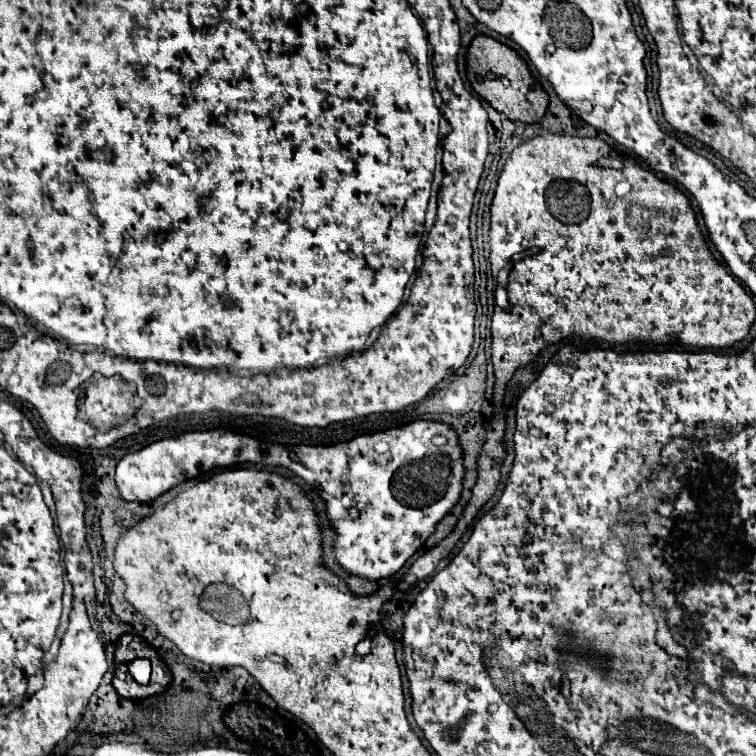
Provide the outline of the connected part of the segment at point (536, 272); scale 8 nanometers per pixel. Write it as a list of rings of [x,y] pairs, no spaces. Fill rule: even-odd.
[[[545,134],[537,136],[533,140],[523,142],[517,146],[511,156],[507,158],[503,172],[497,182],[497,190],[493,196],[491,204],[491,230],[489,230],[489,260],[491,260],[491,270],[497,272],[509,264],[511,256],[537,248],[537,254],[527,256],[523,260],[513,262],[511,272],[509,272],[509,284],[507,284],[507,296],[509,296],[509,310],[503,310],[496,304],[493,312],[493,322],[491,322],[491,338],[493,338],[493,368],[495,368],[495,386],[497,390],[503,390],[505,384],[511,380],[513,372],[521,366],[527,366],[539,352],[541,348],[549,344],[557,344],[563,338],[573,336],[583,336],[585,340],[589,338],[601,338],[605,342],[613,344],[623,344],[623,342],[657,342],[657,344],[667,344],[671,338],[677,338],[685,346],[695,346],[695,348],[711,348],[711,350],[723,350],[733,346],[735,342],[743,340],[755,320],[755,306],[745,288],[725,270],[721,264],[711,256],[709,246],[697,226],[695,212],[691,208],[689,198],[673,184],[657,178],[651,170],[641,168],[635,162],[625,162],[621,170],[611,170],[611,168],[601,168],[597,162],[601,156],[607,156],[609,152],[615,152],[607,142],[599,138],[579,138],[579,136],[569,136],[569,134]]]

